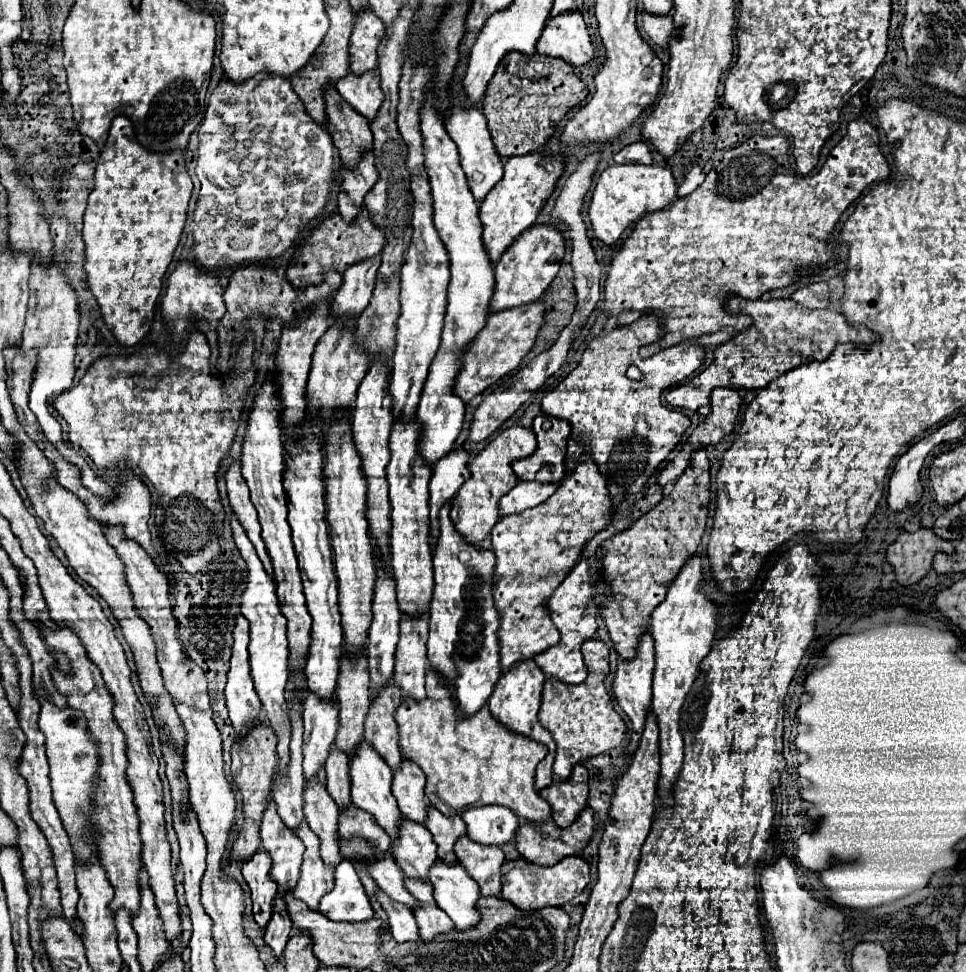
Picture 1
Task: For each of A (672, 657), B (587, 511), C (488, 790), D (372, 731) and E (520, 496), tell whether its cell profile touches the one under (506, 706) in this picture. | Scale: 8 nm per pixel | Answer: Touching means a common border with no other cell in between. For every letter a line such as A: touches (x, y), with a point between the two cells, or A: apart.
A: apart
B: touches (516, 663)
C: touches (525, 737)
D: apart
E: apart

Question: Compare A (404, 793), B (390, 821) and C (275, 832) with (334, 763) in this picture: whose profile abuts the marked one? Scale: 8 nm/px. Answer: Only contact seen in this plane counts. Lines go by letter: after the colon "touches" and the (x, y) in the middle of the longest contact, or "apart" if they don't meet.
A: apart
B: touches (350, 783)
C: apart

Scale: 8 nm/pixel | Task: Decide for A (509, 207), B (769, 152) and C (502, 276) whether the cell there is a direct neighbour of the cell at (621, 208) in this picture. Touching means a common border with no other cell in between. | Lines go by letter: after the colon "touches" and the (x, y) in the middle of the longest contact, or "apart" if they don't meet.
A: apart
B: touches (656, 211)
C: apart

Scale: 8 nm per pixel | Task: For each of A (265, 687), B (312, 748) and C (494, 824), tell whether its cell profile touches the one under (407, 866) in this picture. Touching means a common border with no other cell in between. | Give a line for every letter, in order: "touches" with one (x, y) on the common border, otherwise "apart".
A: apart
B: apart
C: apart

